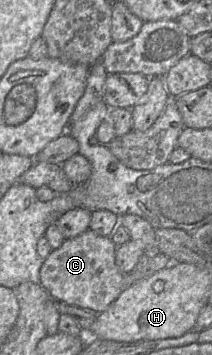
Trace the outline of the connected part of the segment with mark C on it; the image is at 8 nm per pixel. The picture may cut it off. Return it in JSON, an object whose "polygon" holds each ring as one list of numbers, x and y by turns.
{"polygon":[[88,229,80,235,65,239,63,244,51,251,40,268,40,284,55,301,78,306,100,314,107,310,125,288,125,274,116,264,117,245,111,237,100,236]]}

